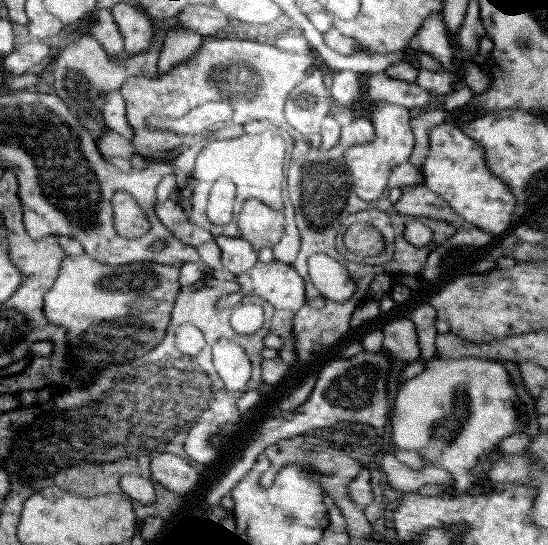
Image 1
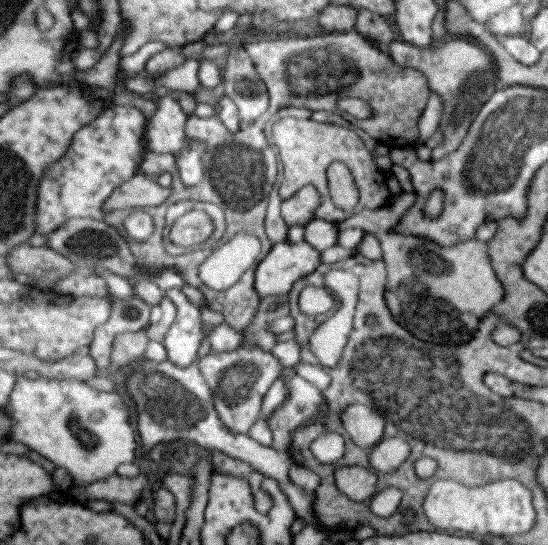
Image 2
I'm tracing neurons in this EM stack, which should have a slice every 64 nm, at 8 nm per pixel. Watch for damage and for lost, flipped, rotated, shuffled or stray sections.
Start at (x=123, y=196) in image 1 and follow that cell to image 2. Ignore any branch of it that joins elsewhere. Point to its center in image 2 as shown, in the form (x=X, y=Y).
(x=434, y=207)

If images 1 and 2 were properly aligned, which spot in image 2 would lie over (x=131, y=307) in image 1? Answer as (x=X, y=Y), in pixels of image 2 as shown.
(x=429, y=293)

